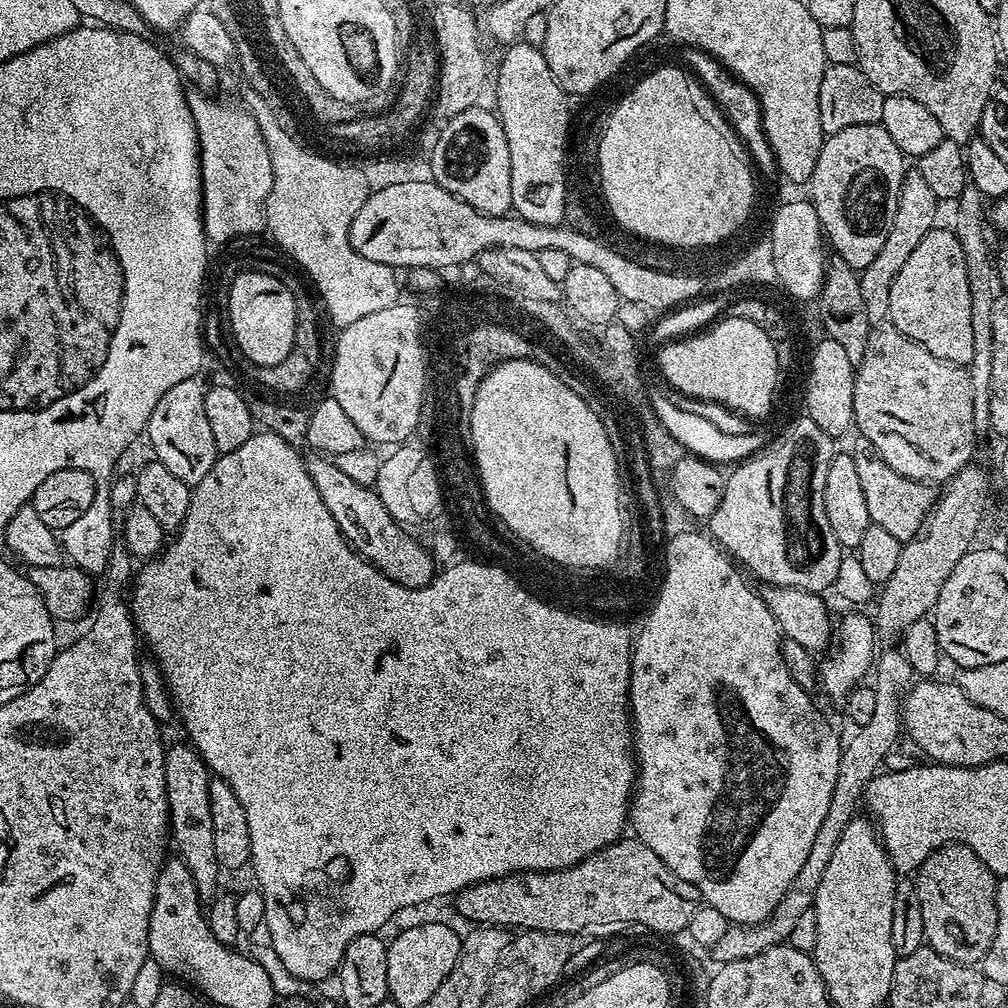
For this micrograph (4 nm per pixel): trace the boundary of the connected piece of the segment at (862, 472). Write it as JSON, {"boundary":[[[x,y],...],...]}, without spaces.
{"boundary":[[[856,438],[850,447],[850,455],[854,458],[854,467],[858,473],[862,494],[866,494],[866,510],[870,510],[870,518],[873,524],[882,526],[882,530],[894,534],[902,542],[913,540],[924,524],[924,518],[928,515],[933,503],[934,492],[927,483],[919,480],[911,480],[898,470],[886,466],[886,462],[874,450],[869,440]]]}

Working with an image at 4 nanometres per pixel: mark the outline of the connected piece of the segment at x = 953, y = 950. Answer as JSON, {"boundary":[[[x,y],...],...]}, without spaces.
{"boundary":[[[946,844],[939,848],[914,873],[918,902],[922,906],[922,926],[927,947],[933,948],[940,956],[950,958],[959,964],[979,965],[994,942],[998,930],[998,906],[996,905],[996,873],[991,872],[964,844]]]}

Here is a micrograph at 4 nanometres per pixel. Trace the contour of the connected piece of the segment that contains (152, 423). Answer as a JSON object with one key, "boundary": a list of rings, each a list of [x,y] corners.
{"boundary":[[[193,378],[178,382],[178,386],[170,386],[170,390],[158,398],[158,406],[154,406],[146,429],[146,440],[148,436],[152,443],[151,455],[189,486],[202,482],[202,478],[210,474],[218,455],[214,446],[214,434],[210,434],[210,422],[206,419],[206,388],[198,381]]]}

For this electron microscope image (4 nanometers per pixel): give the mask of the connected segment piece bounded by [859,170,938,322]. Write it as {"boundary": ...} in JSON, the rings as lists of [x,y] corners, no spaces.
{"boundary":[[[918,170],[905,171],[904,181],[898,194],[898,210],[894,210],[894,226],[890,226],[890,234],[886,234],[886,243],[874,262],[866,266],[859,273],[862,292],[862,303],[868,319],[872,322],[884,322],[888,320],[888,307],[890,306],[890,286],[894,286],[894,278],[898,278],[898,270],[910,259],[910,253],[918,247],[918,242],[926,238],[932,229],[937,227],[936,207],[938,201],[934,190],[930,190],[929,184],[922,179]]]}

